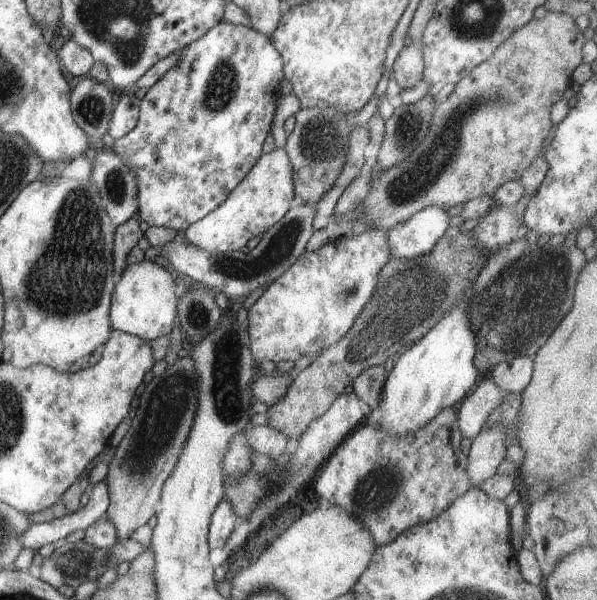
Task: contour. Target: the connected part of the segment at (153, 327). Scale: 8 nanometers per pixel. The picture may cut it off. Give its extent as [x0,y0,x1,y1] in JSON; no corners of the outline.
[108,260,178,342]

